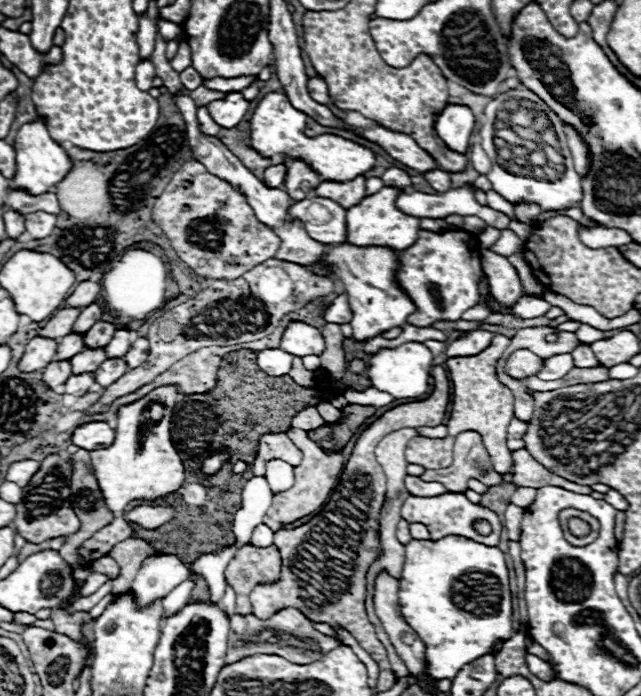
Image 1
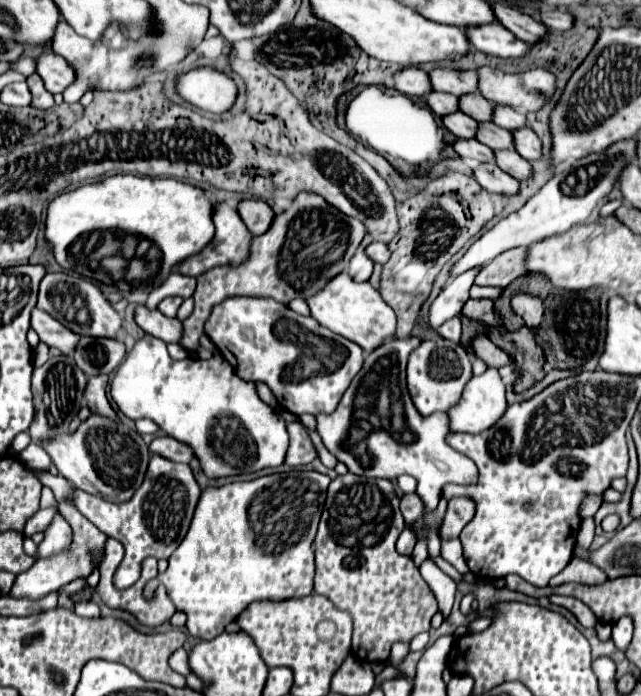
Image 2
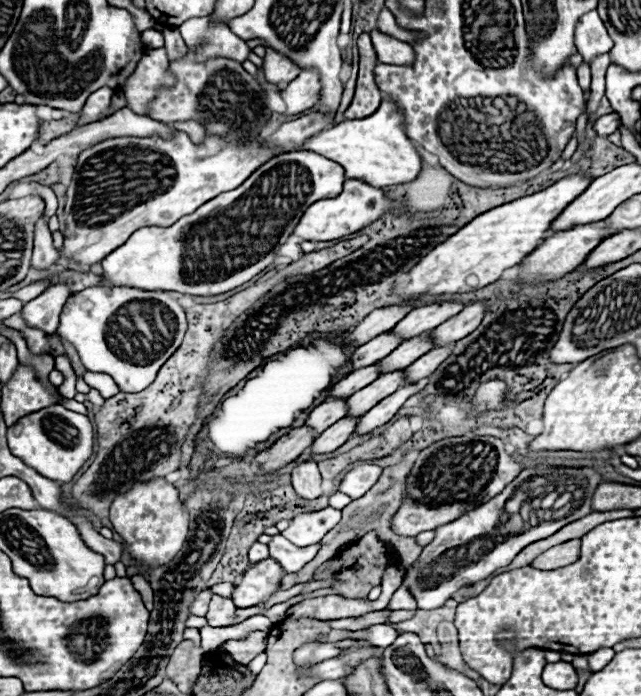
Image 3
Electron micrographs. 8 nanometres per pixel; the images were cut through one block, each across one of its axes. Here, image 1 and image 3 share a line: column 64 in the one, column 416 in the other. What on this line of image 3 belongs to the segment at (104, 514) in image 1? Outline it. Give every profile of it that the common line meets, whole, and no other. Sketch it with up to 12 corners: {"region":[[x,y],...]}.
{"region":[[412,462],[384,468],[364,496],[342,508],[342,520],[320,540],[294,584],[322,562],[376,530],[410,568],[422,550],[392,530]]}

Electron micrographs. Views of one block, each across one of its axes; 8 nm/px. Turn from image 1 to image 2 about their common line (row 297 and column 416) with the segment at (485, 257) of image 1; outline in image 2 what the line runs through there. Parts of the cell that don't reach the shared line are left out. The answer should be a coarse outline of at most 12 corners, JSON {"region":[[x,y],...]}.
{"region":[[416,492],[400,498],[406,524],[424,514],[422,498]]}

